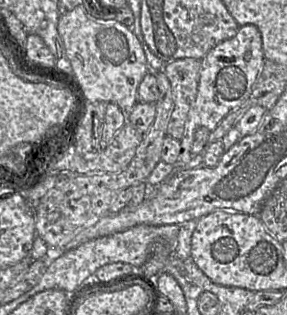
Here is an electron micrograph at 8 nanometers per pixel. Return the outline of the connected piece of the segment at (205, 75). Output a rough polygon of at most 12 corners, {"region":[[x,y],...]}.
{"region":[[256,26],[201,59],[178,166],[195,130],[213,131],[249,97],[264,62]]}

